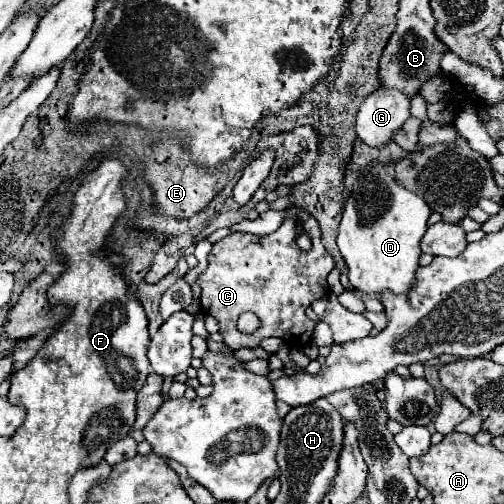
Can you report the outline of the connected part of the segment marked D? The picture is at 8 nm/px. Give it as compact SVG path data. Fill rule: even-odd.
M372 165L360 177L348 175L346 187L350 189L344 215L338 229L338 249L346 261L348 277L354 289L382 297L384 291L396 295L410 293L420 267L420 239L424 237L430 209L424 199L412 191L400 189L394 179L392 165Z

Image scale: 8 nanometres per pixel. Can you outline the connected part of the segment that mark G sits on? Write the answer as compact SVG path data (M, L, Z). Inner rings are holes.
M378 87L362 105L356 119L356 133L368 147L380 147L394 139L410 117L410 99L396 89Z

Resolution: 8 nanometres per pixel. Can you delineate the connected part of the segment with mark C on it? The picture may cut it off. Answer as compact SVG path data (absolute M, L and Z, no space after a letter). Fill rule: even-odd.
M288 207L284 223L270 235L260 237L252 233L230 233L228 237L216 241L208 255L208 269L198 277L196 283L202 287L202 311L218 319L218 333L232 351L242 347L260 347L260 341L268 337L282 337L288 343L296 341L296 347L302 349L312 341L312 331L316 325L306 317L304 309L328 293L326 277L332 269L334 259L320 241L318 221L302 207ZM300 227L312 237L310 253L302 253L296 245ZM246 311L256 313L262 321L262 329L258 329L254 335L242 335L236 329L238 317Z

